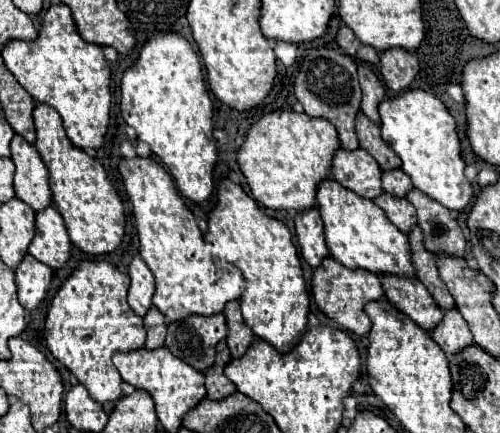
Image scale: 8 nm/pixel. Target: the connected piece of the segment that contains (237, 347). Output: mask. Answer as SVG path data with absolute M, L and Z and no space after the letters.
M232 300L232 302L226 304L224 316L226 316L226 322L228 322L226 344L230 348L232 358L240 358L248 350L248 346L254 342L254 334L246 326L246 322L242 320L242 312L240 312L240 302L238 300Z

